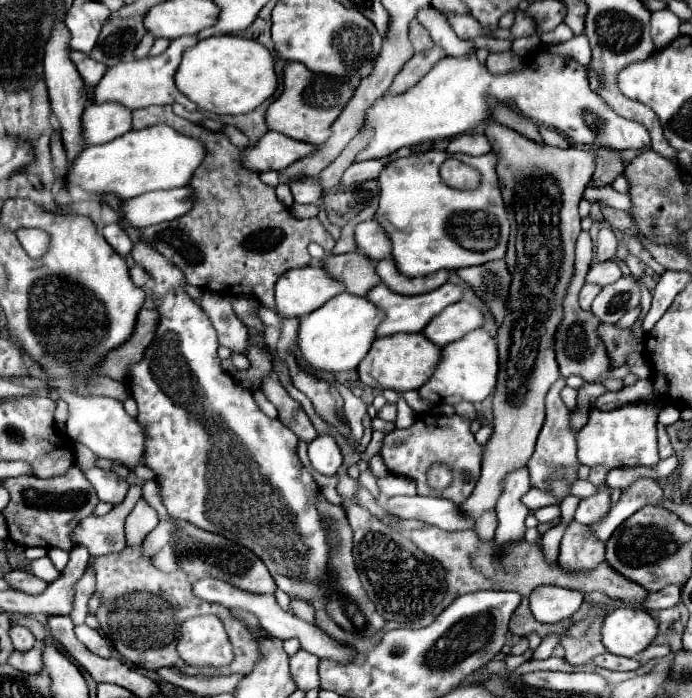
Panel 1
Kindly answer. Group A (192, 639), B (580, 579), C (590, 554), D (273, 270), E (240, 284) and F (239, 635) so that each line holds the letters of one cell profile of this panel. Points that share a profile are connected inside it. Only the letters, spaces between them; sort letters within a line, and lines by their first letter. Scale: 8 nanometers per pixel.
A
B
C
D E
F

